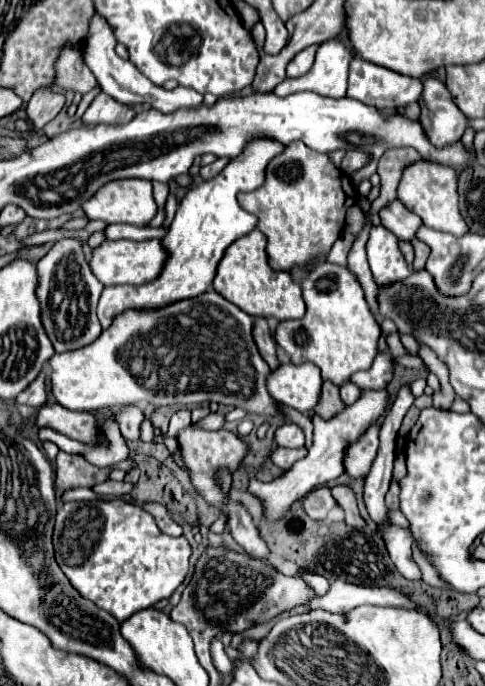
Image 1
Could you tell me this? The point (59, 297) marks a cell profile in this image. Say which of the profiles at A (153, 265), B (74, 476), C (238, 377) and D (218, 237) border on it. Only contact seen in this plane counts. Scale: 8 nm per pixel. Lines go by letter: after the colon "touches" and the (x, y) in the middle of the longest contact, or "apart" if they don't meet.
A: touches (95, 275)
B: apart
C: touches (81, 347)
D: touches (96, 309)

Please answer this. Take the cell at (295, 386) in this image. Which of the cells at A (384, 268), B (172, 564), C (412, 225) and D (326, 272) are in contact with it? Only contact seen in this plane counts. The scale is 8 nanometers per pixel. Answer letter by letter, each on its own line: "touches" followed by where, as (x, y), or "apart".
A: apart
B: apart
C: apart
D: touches (311, 363)

